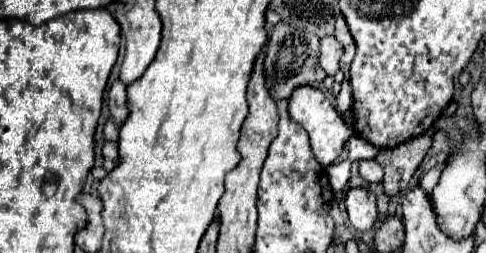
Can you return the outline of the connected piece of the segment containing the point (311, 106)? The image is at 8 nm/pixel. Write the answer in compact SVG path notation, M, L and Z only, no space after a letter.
M297 87L291 97L289 97L289 115L293 121L297 121L299 125L305 127L305 131L309 133L309 139L311 139L311 151L315 155L315 159L327 167L331 163L335 163L335 159L339 157L343 145L349 141L349 137L353 135L351 127L347 125L345 117L339 115L335 111L335 107L329 103L329 99L319 91L319 89L313 89L313 87Z

